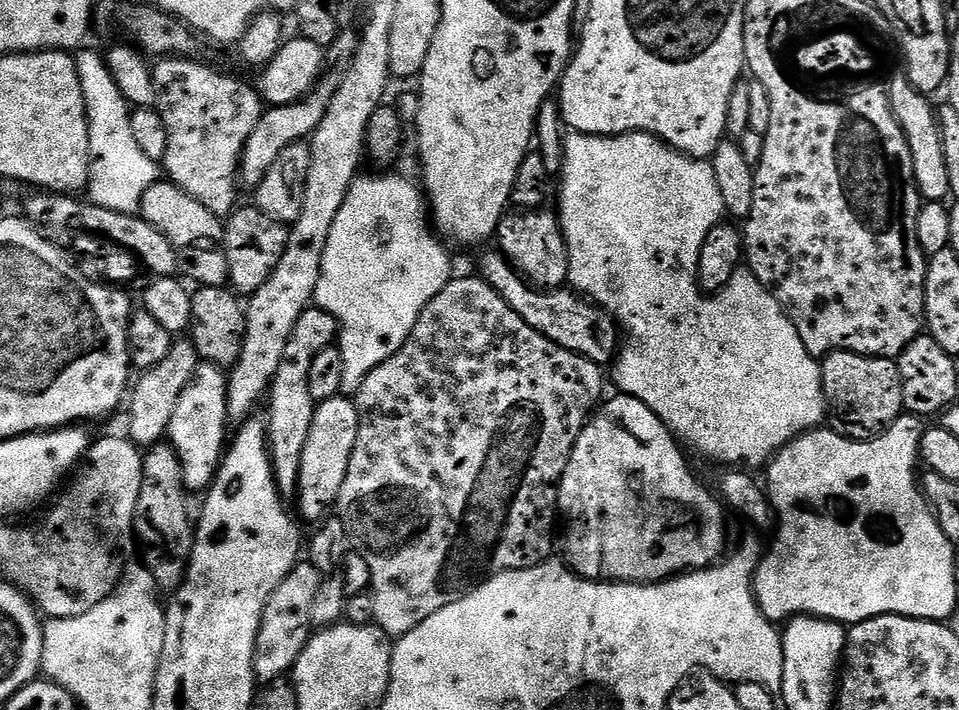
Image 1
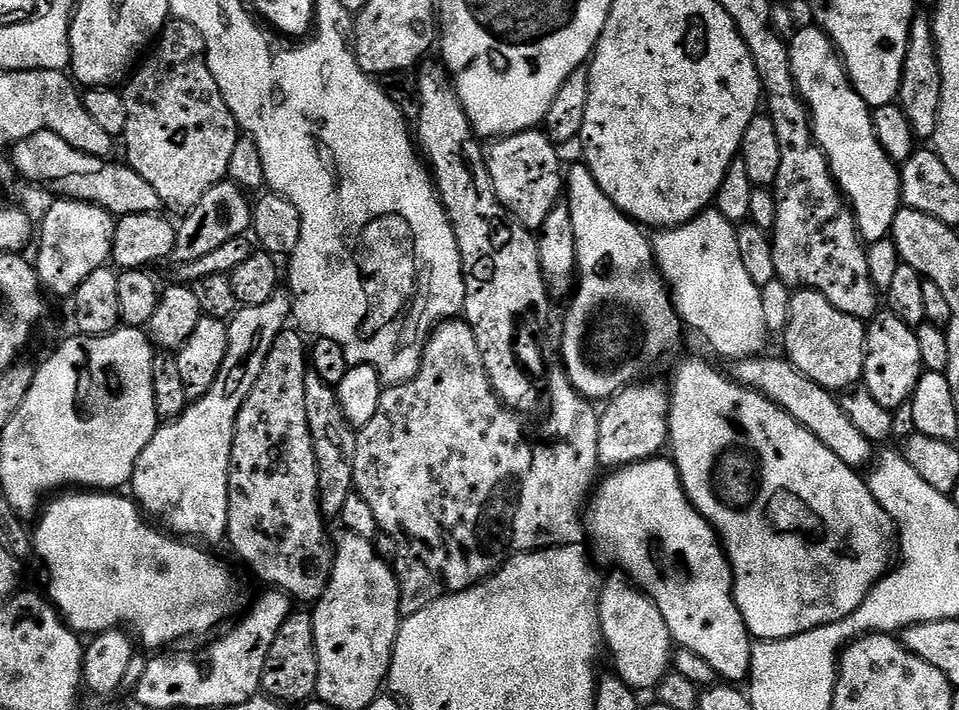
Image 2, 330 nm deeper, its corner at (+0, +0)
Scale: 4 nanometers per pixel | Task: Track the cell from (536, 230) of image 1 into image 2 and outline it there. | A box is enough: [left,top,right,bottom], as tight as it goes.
[486,130,562,230]

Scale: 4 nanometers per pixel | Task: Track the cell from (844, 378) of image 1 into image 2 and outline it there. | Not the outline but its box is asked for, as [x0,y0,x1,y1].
[783,288,868,390]

